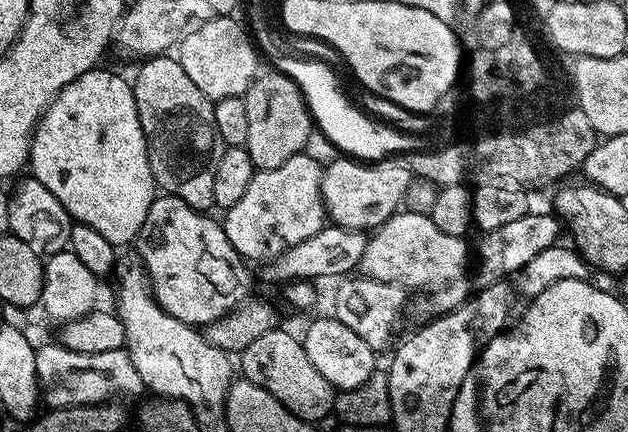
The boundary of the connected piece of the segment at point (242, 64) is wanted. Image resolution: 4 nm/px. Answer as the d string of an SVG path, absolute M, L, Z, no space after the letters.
M223 16L214 22L206 22L194 34L186 34L184 41L178 46L178 59L190 74L190 79L202 94L215 102L222 98L243 96L262 71L257 45L253 37L232 16Z

